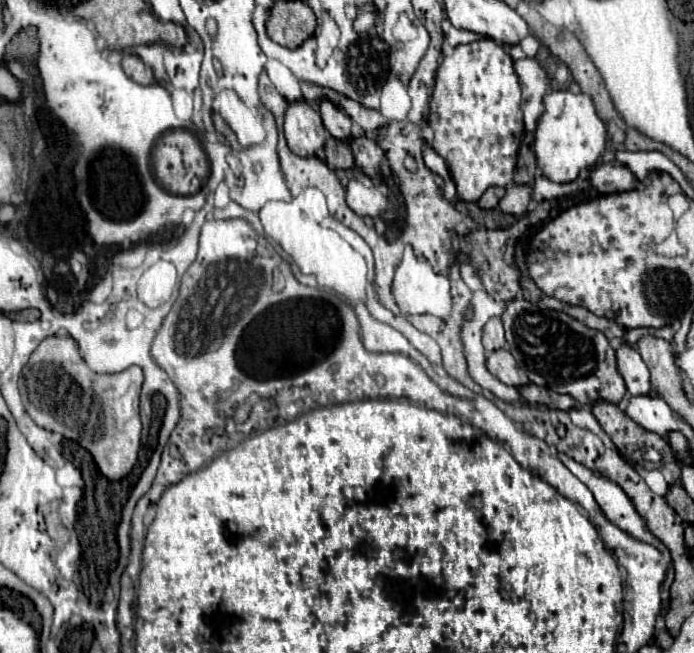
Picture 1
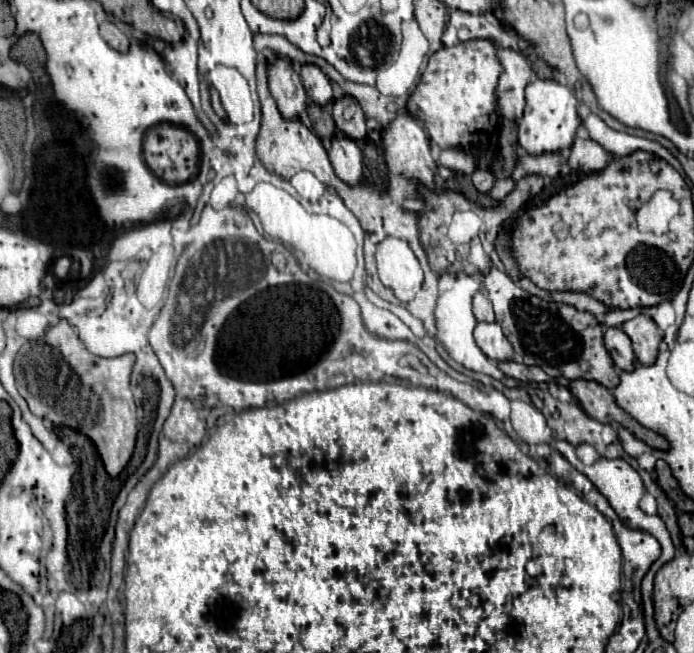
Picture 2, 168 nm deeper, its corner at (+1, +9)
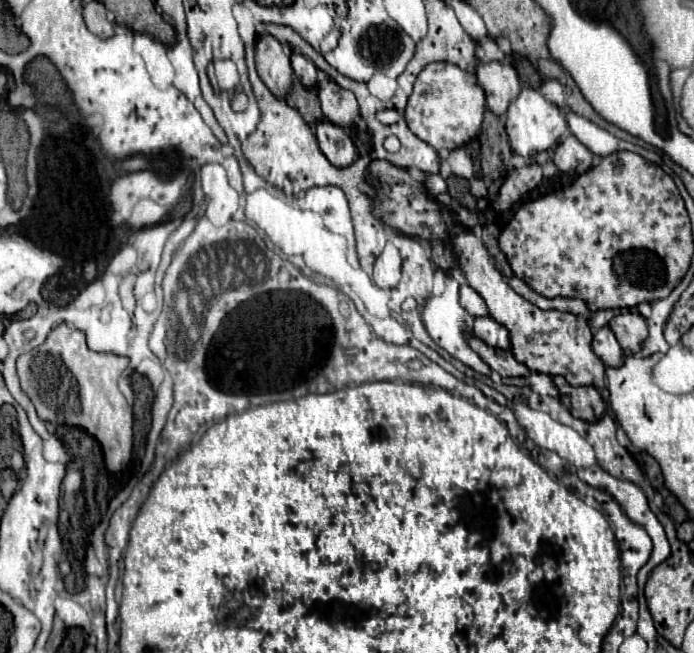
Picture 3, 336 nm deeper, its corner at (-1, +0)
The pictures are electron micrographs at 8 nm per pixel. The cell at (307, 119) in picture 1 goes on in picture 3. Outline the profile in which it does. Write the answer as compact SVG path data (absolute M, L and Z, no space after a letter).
M259 35L255 41L255 65L261 81L277 97L285 97L293 83L289 55L273 35Z

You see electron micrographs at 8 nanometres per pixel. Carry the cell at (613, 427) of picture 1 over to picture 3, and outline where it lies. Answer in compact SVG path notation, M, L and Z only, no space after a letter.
M553 377L553 383L559 389L563 405L571 411L573 417L583 421L597 421L605 415L607 403L595 387L573 387L565 381L565 377Z

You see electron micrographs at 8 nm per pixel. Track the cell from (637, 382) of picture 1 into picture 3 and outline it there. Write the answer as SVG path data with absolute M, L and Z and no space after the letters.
M603 327L603 329L599 329L593 335L591 347L593 347L593 353L603 361L603 365L607 365L607 367L619 367L623 363L623 349L617 343L617 339L611 333L609 327Z

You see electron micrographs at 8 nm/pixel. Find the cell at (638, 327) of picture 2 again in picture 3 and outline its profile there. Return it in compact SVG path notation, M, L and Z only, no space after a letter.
M637 311L619 313L609 321L609 329L615 333L619 345L629 353L639 351L641 341L647 337L647 323Z

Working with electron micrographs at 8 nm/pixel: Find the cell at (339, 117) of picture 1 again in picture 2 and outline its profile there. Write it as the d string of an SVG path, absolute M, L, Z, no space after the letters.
M303 66L303 86L307 90L307 96L313 98L315 104L319 106L333 104L335 98L331 82L317 66Z

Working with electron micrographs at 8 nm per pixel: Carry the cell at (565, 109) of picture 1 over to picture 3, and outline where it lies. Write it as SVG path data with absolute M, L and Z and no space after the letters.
M531 87L521 89L519 97L515 101L511 101L511 105L505 113L505 119L507 119L505 131L509 137L511 149L525 159L533 159L537 153L551 149L567 129L567 121L563 117L563 113L555 105L551 105L537 89L531 89Z

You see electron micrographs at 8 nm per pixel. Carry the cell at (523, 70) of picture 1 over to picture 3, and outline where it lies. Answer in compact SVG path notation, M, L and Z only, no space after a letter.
M499 61L479 63L475 77L477 77L477 85L485 91L487 107L495 115L503 115L509 103L521 91L517 71L511 65L501 65Z

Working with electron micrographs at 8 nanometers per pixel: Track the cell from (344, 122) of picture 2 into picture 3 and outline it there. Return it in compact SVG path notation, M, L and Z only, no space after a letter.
M319 81L317 83L319 101L323 115L337 125L353 125L353 119L359 115L357 99L351 91L339 87L335 81Z

